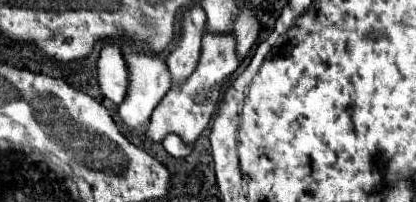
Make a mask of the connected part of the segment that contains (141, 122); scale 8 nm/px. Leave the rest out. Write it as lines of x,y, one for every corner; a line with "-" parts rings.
123,46
123,56
125,60
129,60
129,80
133,80
133,88
129,88
129,96
125,98
125,104
119,106
119,118
129,130
135,132
135,136
145,138
145,128
151,120
155,106
165,98
165,94
171,88
171,76
169,76
167,64
159,56
139,54
129,46

